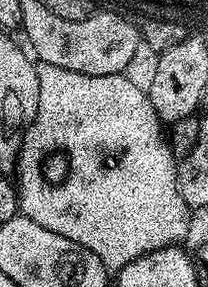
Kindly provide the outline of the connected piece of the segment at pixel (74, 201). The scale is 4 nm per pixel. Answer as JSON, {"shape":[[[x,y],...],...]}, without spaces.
{"shape":[[[37,63],[36,69],[38,70],[38,114],[26,130],[18,161],[19,211],[23,216],[30,218],[30,222],[38,222],[42,230],[62,234],[62,238],[70,238],[70,242],[74,242],[78,247],[98,254],[98,258],[109,270],[125,268],[130,262],[134,262],[134,258],[142,258],[154,250],[170,248],[184,242],[180,240],[188,236],[190,207],[183,200],[182,194],[179,193],[179,186],[176,184],[178,158],[172,152],[169,137],[150,102],[147,91],[141,85],[139,88],[128,74],[102,74],[101,76],[74,74],[74,70],[62,70],[62,66],[41,63]]]}

